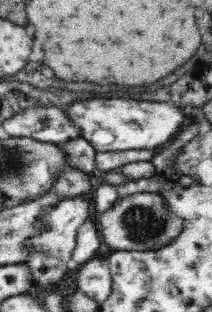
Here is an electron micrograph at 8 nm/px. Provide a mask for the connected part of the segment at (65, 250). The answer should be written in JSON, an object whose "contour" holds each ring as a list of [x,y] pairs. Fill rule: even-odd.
{"contour":[[[79,195],[70,199],[64,199],[60,204],[43,216],[48,231],[34,235],[27,240],[29,246],[37,252],[30,255],[25,265],[31,270],[35,288],[33,293],[43,293],[43,291],[52,288],[68,270],[68,263],[72,262],[72,253],[77,245],[77,232],[79,228],[91,217],[92,205],[89,204],[87,195]]]}

